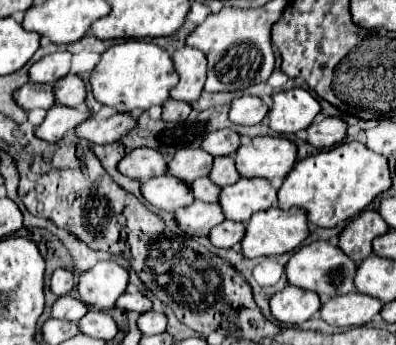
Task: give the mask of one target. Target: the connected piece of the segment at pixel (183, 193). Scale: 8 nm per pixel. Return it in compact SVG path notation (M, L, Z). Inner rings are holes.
M161 175L141 183L141 195L147 199L147 203L161 211L175 211L195 201L191 189L185 183L171 179L169 175Z

